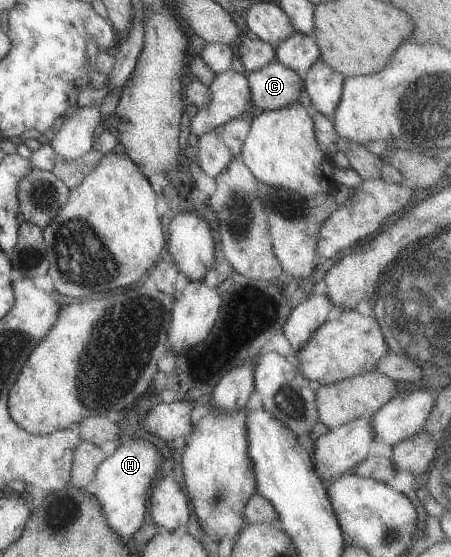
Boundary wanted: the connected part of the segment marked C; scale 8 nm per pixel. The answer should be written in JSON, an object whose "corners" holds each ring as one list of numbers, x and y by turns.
{"corners":[[269,62,254,72,244,73,251,96,253,113,273,111,292,103,300,96,303,80,296,71]]}

